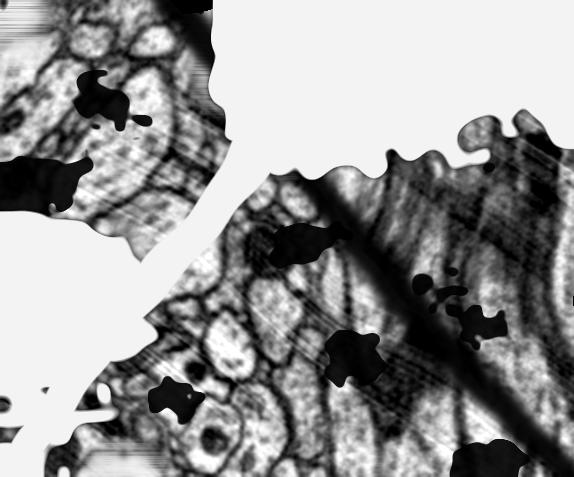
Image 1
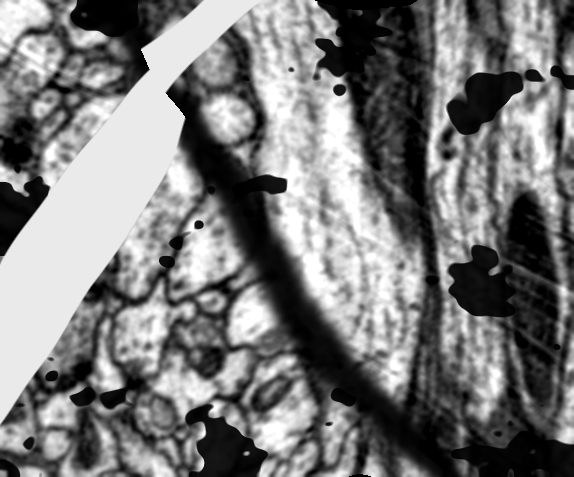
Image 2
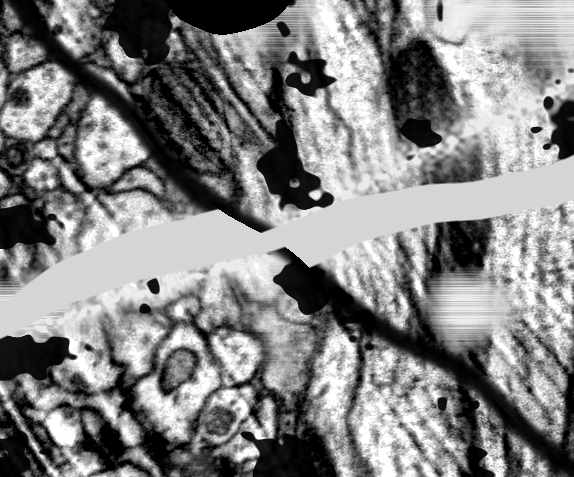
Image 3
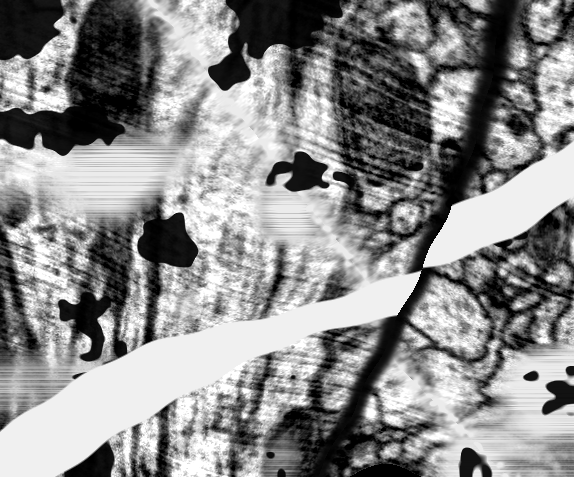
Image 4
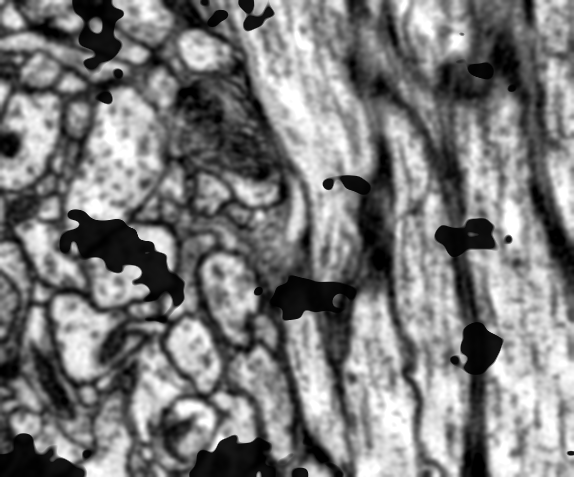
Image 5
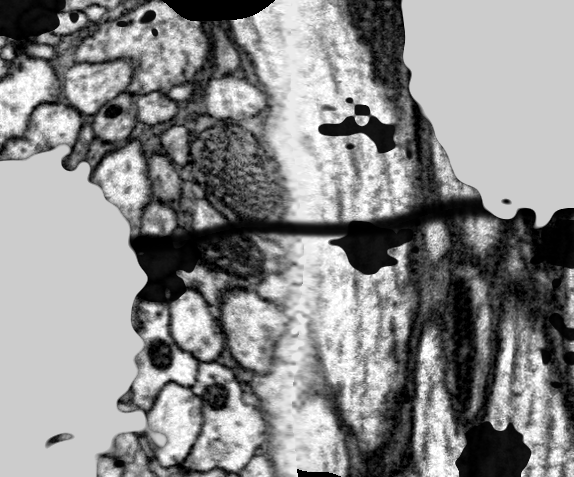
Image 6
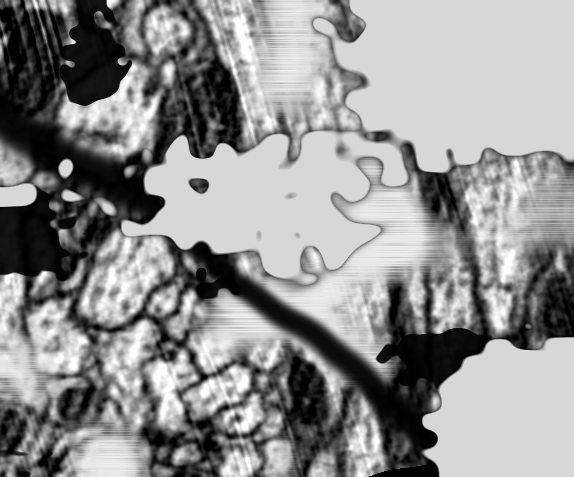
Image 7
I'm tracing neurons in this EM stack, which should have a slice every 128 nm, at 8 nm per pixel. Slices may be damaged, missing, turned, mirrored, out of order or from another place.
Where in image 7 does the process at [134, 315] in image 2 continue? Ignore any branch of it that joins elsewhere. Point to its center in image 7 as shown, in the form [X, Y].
[60, 348]

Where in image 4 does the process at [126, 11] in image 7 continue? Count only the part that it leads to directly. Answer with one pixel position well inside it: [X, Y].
[449, 53]

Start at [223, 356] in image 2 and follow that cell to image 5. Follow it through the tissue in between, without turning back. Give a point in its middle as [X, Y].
[158, 383]

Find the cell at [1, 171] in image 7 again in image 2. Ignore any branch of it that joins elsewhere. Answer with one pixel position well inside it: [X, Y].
[17, 8]

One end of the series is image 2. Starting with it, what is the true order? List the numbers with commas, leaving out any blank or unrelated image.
2, 6, 1, 5, 3, 4, 7

